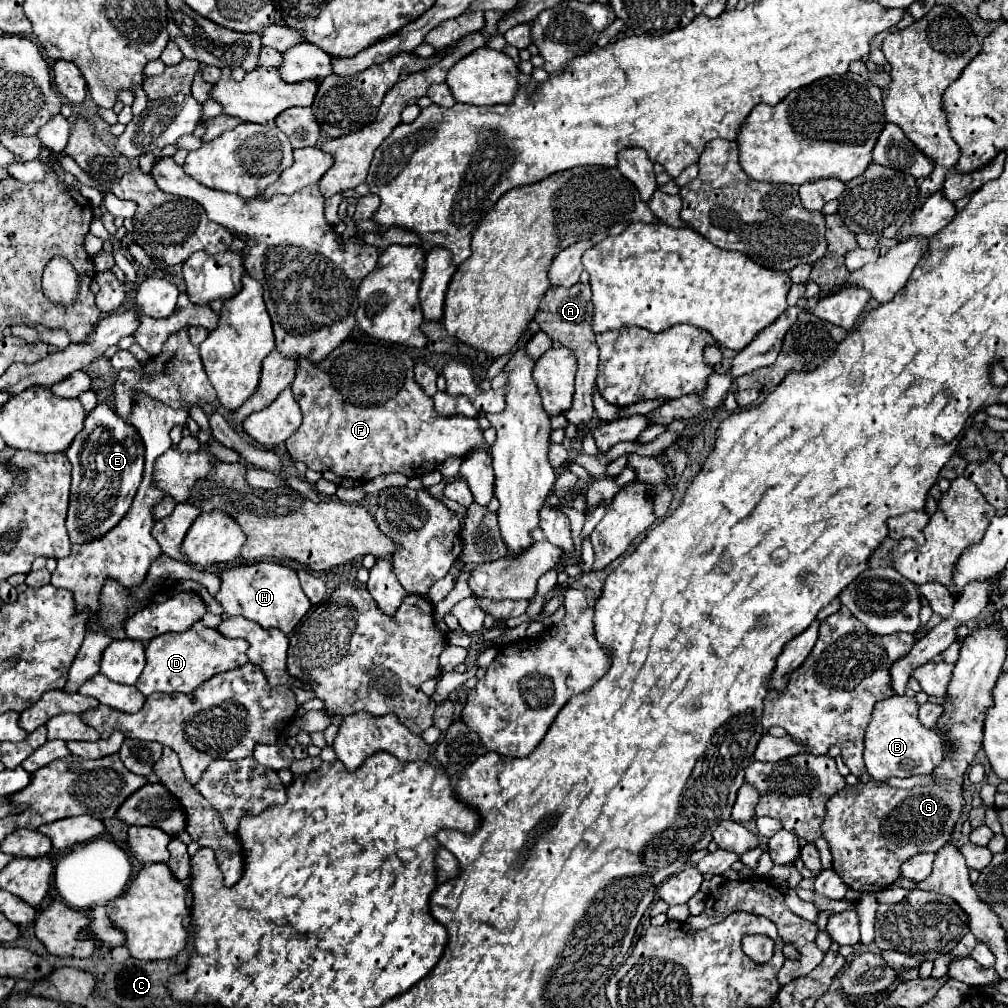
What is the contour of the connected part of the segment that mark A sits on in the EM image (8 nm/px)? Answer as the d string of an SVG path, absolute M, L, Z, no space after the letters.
M576 283L574 287L556 287L552 285L534 315L534 321L540 325L540 331L544 331L552 341L558 341L562 347L570 349L578 359L578 373L576 373L576 391L572 407L568 409L566 419L574 425L588 425L594 419L594 407L592 407L592 389L596 385L596 371L598 371L598 345L594 341L592 331L592 301L590 301L590 285Z

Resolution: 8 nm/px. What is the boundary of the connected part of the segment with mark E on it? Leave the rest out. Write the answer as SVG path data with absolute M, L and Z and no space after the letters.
M98 405L86 415L82 431L66 451L72 463L72 493L68 507L68 535L72 543L88 543L108 533L128 513L142 483L144 443L136 427L114 413L108 405Z

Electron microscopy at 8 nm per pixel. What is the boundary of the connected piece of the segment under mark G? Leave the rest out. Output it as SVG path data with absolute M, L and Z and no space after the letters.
M982 621L964 639L946 691L944 713L936 723L936 731L944 733L950 749L944 751L942 763L932 771L934 785L894 789L880 781L860 781L846 785L826 803L822 837L828 841L832 853L832 869L850 889L860 893L882 891L900 877L900 865L906 859L918 853L936 853L950 841L952 829L964 809L962 777L982 747L984 717L994 705L992 689L1002 673L1004 659L1006 639L1000 629L992 629Z

